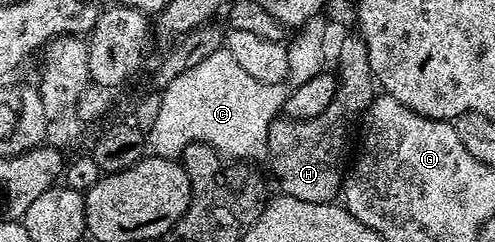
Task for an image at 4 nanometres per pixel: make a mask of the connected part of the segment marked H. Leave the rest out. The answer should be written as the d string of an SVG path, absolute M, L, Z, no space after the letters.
M351 31L346 34L338 45L336 57L338 69L335 68L336 93L328 107L310 120L292 120L290 117L280 115L272 119L268 129L268 163L281 187L281 194L286 197L303 200L308 203L331 204L341 192L342 180L348 167L350 143L354 127L361 117L369 110L376 96L376 82L368 61L367 44L361 34Z

